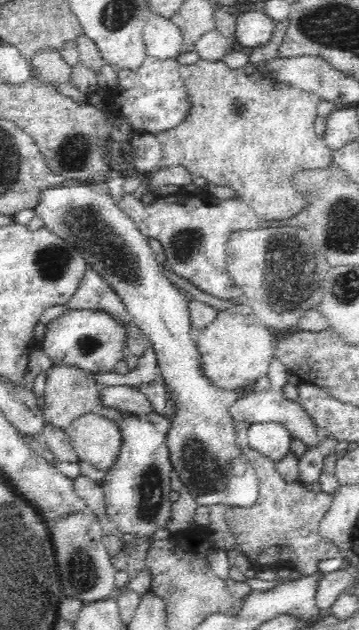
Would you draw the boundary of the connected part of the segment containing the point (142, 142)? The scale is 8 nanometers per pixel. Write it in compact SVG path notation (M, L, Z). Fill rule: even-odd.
M135 135L131 139L133 163L139 173L155 173L163 159L163 147L155 135Z

